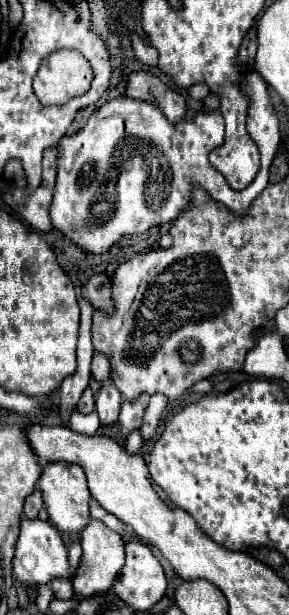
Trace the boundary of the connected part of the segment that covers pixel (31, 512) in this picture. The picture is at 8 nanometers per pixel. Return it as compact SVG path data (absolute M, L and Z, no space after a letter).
M35 489L27 499L25 499L25 509L23 513L27 513L27 517L37 517L37 513L43 507L43 497L39 493L39 489Z

